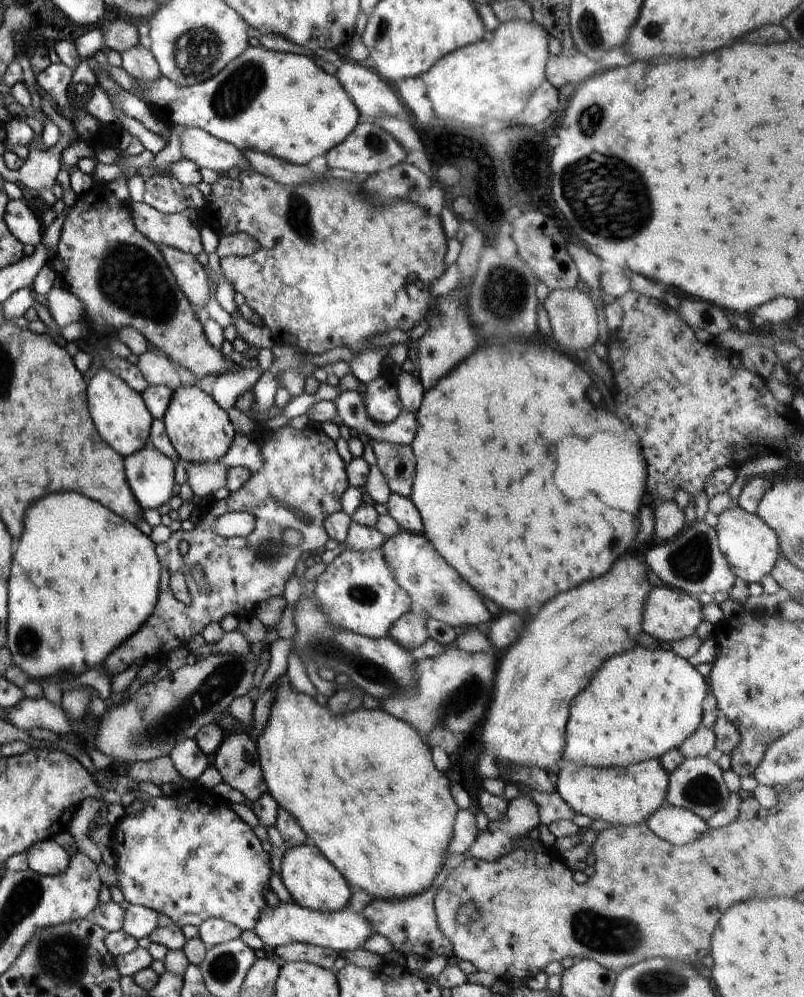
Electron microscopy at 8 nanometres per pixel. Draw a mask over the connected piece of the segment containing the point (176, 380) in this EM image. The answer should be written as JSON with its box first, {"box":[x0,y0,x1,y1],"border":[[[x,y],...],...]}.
{"box":[137,350,182,391],"border":[[[160,350],[146,351],[139,356],[137,367],[150,385],[166,385],[175,391],[182,386],[182,380],[172,366],[170,358]]]}

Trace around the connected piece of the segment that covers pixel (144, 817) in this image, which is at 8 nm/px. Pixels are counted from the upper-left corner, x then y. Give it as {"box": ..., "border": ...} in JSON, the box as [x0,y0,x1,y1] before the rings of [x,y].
{"box":[109,788,271,931],"border":[[[188,788],[179,789],[172,795],[162,797],[151,797],[145,802],[142,814],[140,816],[125,815],[111,828],[111,843],[109,847],[117,856],[115,872],[117,873],[117,887],[122,891],[126,902],[130,905],[140,905],[153,908],[160,914],[166,914],[172,922],[179,927],[186,924],[190,926],[200,926],[208,919],[220,919],[230,924],[238,926],[241,931],[252,930],[259,919],[260,913],[268,906],[262,893],[263,888],[270,888],[269,876],[271,875],[270,855],[267,852],[267,846],[262,843],[254,834],[250,825],[247,825],[238,814],[227,806],[226,802],[217,798],[212,792],[202,793],[200,796],[194,796],[194,790]]]}

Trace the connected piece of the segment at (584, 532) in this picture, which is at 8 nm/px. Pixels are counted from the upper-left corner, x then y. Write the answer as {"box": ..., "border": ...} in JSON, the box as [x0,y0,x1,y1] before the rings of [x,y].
{"box":[409,341,640,612],"border":[[[530,341],[508,342],[506,346],[500,346],[500,348],[498,346],[484,348],[484,345],[480,345],[470,357],[458,363],[444,378],[438,381],[438,384],[435,384],[423,394],[421,405],[419,406],[418,412],[416,412],[417,431],[415,439],[411,444],[416,459],[416,470],[409,498],[416,505],[420,518],[422,519],[423,535],[433,544],[436,552],[439,552],[440,556],[480,596],[492,600],[494,604],[502,606],[504,610],[510,610],[510,612],[526,612],[528,608],[546,604],[548,600],[552,600],[560,592],[566,592],[570,588],[576,588],[586,578],[602,576],[604,572],[608,572],[608,568],[612,568],[612,564],[624,552],[628,552],[628,548],[632,546],[634,538],[638,536],[640,524],[638,524],[638,518],[636,516],[632,516],[628,512],[622,512],[622,510],[608,508],[606,504],[602,504],[598,500],[598,496],[594,498],[594,494],[588,494],[588,500],[570,502],[554,486],[554,480],[552,480],[554,460],[556,460],[554,450],[556,450],[556,444],[564,436],[578,436],[582,440],[586,440],[586,438],[590,438],[590,436],[594,436],[598,432],[618,432],[618,434],[632,436],[632,432],[626,428],[626,424],[622,424],[612,412],[608,412],[604,406],[596,406],[592,402],[590,390],[594,390],[594,382],[592,382],[592,378],[588,376],[584,369],[580,367],[576,359],[572,362],[570,356],[566,358],[566,355],[558,354],[549,345],[532,344]]]}

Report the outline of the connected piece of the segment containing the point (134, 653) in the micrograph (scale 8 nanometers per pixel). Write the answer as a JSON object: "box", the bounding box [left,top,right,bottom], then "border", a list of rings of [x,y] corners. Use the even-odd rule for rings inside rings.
{"box":[102,427,349,677],"border":[[[292,427],[279,428],[275,431],[253,435],[255,443],[262,453],[264,464],[259,473],[251,474],[249,480],[241,489],[233,492],[227,499],[212,500],[208,507],[202,509],[199,523],[191,531],[177,531],[161,545],[156,546],[157,557],[161,566],[160,592],[152,616],[127,640],[121,644],[102,664],[104,672],[113,677],[130,668],[138,658],[164,659],[174,648],[185,648],[196,634],[201,634],[202,629],[210,622],[219,622],[232,614],[239,620],[250,619],[256,610],[257,604],[268,600],[270,597],[282,595],[284,584],[301,570],[300,555],[309,551],[312,555],[318,548],[328,542],[329,536],[324,528],[324,520],[332,513],[342,510],[341,496],[349,487],[345,462],[342,461],[335,440],[330,440],[322,430],[313,431],[312,428],[294,429]],[[227,512],[249,512],[254,516],[255,526],[250,534],[245,537],[220,537],[212,531],[214,520]],[[292,528],[302,534],[302,540],[296,547],[288,546],[284,542],[284,532]],[[198,566],[206,578],[210,592],[205,594],[200,590],[192,577],[192,568]],[[176,572],[184,574],[186,586],[190,594],[190,604],[178,601],[170,589],[170,577]]]}

